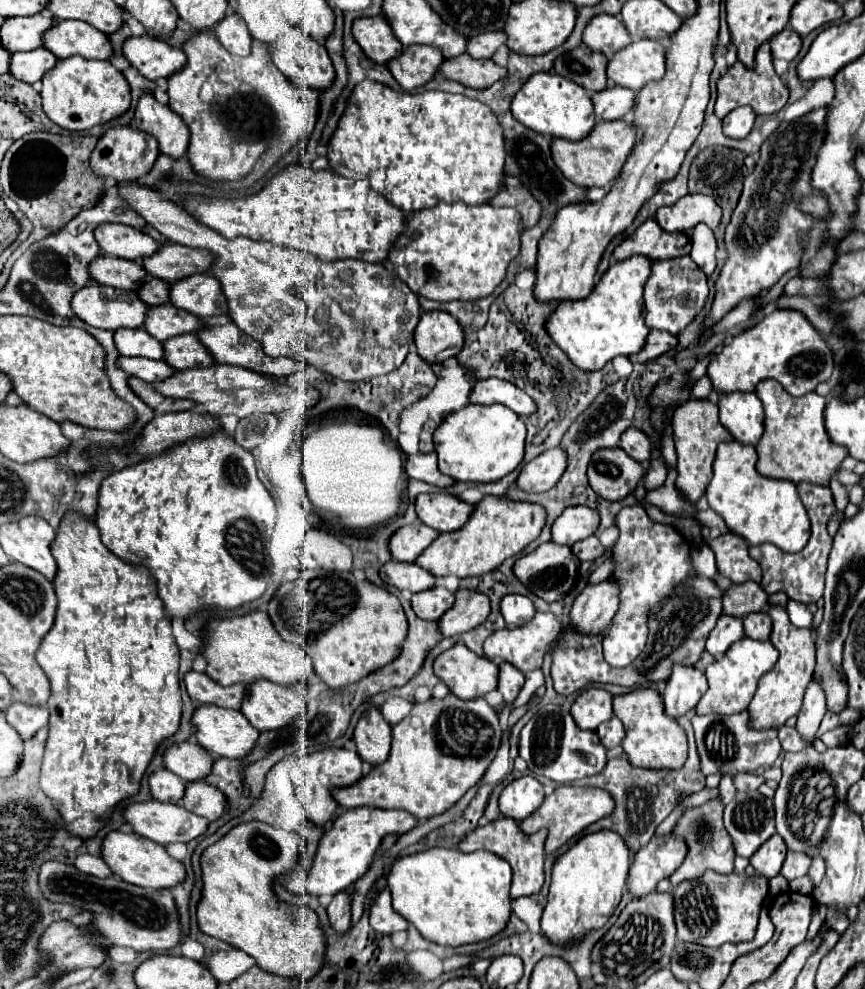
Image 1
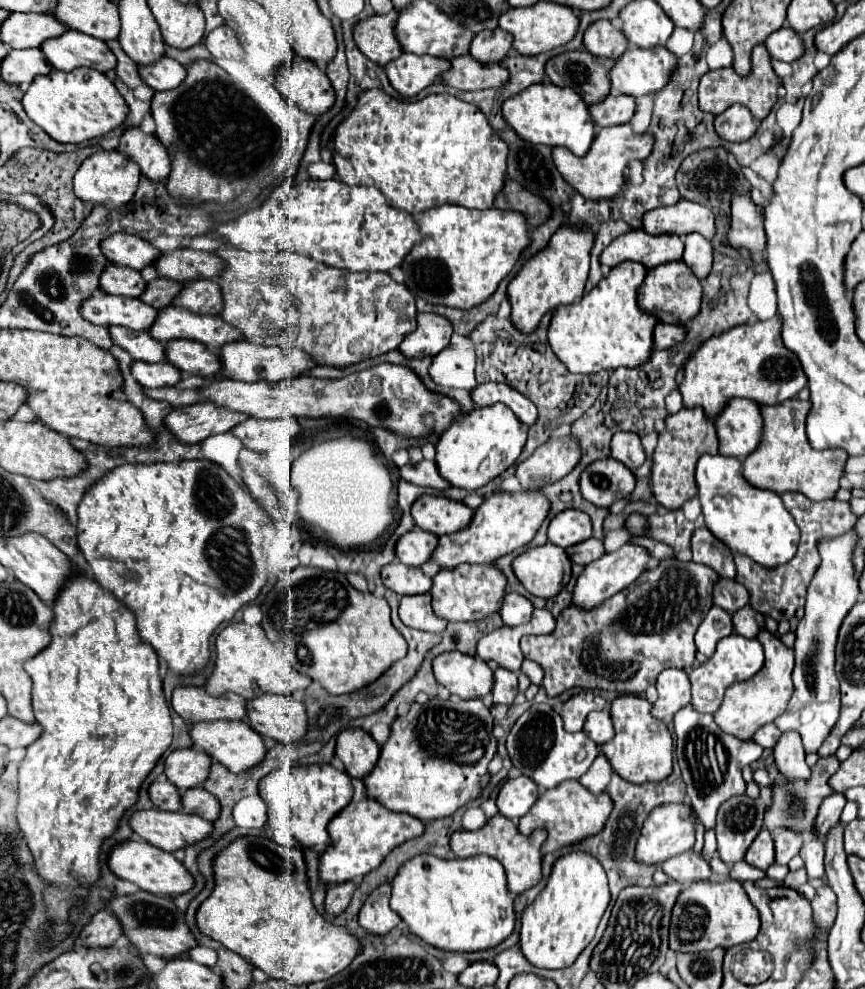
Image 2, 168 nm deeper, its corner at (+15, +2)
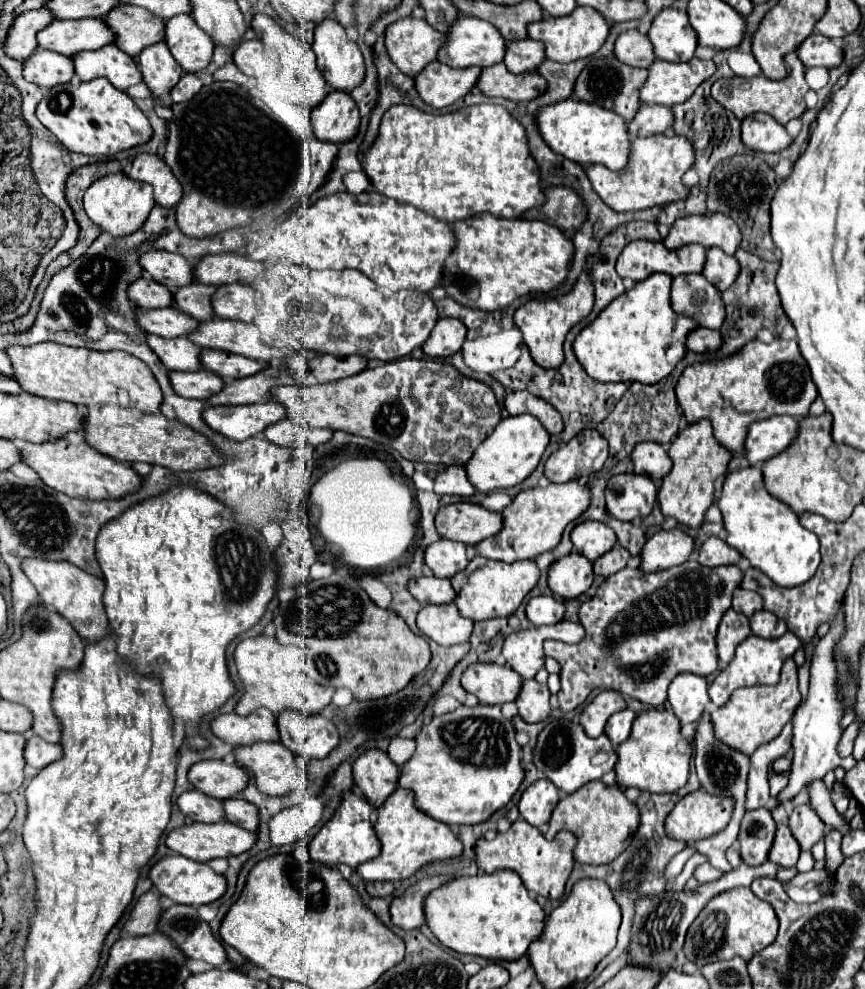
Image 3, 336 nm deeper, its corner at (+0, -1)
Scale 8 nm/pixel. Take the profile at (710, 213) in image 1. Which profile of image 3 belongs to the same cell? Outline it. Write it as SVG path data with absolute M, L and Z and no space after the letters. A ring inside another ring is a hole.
M706 213L706 215L690 215L678 219L672 225L670 235L662 243L672 251L684 245L698 243L704 249L720 247L724 253L734 255L740 241L742 235L734 219L728 219L726 215L720 213Z

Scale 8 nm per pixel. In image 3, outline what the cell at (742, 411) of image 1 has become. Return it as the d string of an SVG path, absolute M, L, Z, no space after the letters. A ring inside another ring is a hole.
M788 415L768 417L752 423L746 437L746 459L750 465L782 453L798 435L798 419Z

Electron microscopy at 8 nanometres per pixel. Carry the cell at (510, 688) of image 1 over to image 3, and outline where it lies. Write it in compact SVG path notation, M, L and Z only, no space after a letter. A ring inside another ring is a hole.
M530 679L530 681L524 681L522 685L522 691L516 699L516 705L520 709L520 717L526 721L526 723L540 723L540 721L546 721L552 713L552 707L550 707L550 691L546 685L540 685L538 681Z

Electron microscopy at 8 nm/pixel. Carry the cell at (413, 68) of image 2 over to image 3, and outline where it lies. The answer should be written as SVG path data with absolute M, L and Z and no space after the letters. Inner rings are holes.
M430 63L418 77L416 77L416 89L422 95L422 99L436 107L444 109L462 99L472 91L472 87L478 83L482 73L482 67L464 67L464 69L452 69L444 63Z

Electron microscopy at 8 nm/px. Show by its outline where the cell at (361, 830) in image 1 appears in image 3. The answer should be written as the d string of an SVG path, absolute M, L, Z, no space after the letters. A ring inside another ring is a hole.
M398 787L376 813L378 813L378 821L376 821L374 829L382 843L382 853L376 859L362 863L358 867L360 869L358 875L364 881L410 879L424 865L430 865L434 861L456 859L462 855L462 843L452 833L452 829L446 823L440 823L426 813L420 813L414 805L414 795L408 789Z

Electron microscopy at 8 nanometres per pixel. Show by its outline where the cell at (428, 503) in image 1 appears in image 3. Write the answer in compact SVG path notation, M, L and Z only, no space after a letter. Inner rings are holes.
M474 503L446 505L436 515L436 529L440 537L476 545L494 537L502 529L502 515Z

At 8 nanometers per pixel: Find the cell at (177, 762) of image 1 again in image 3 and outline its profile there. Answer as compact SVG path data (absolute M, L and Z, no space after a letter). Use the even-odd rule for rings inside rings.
M200 761L190 769L188 779L198 791L224 801L242 793L250 777L240 765L228 765L224 761Z

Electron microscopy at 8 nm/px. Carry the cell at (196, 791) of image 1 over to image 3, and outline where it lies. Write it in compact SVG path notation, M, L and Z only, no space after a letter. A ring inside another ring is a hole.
M234 797L234 799L228 799L224 801L224 811L226 811L226 817L228 821L256 833L258 831L258 825L260 825L260 813L258 813L258 807L248 803L246 799L242 797Z

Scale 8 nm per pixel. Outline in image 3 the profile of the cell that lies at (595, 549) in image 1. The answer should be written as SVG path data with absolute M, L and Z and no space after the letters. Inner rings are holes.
M616 545L612 551L608 551L606 555L602 555L600 559L594 561L594 573L602 575L602 577L618 573L620 569L624 569L628 565L628 559L630 559L630 553L624 547Z

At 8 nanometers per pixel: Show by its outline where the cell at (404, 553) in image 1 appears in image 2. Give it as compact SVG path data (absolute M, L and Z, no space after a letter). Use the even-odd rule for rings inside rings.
M413 528L411 532L403 534L397 544L395 544L395 556L397 560L401 560L403 564L409 566L421 566L429 560L429 556L433 554L437 546L437 536L429 534L425 530Z

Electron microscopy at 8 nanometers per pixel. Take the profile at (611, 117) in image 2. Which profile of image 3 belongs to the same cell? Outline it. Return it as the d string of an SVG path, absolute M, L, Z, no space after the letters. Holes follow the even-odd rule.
M640 105L636 117L628 123L628 133L632 139L668 133L674 127L674 113L670 107Z

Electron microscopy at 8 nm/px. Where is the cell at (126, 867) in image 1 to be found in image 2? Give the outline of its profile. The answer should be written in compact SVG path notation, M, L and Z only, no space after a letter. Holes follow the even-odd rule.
M125 840L119 842L111 848L109 856L107 856L107 866L111 868L111 872L121 878L121 880L129 880L133 884L137 884L141 890L151 892L151 894L161 894L161 896L177 896L187 892L193 886L193 878L191 874L183 868L183 864L179 860L173 858L173 854L159 850L147 842L137 842L137 840Z

